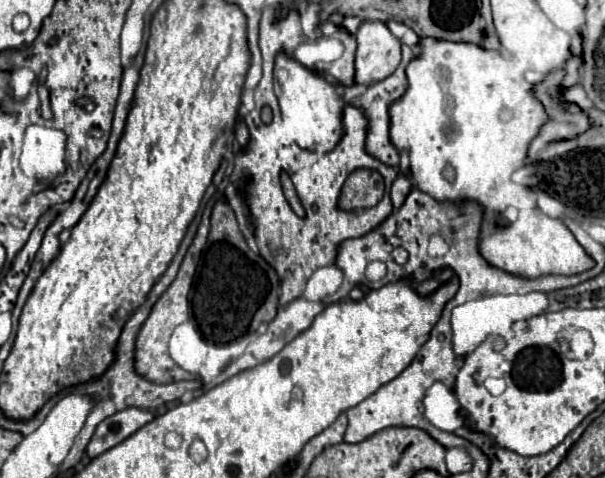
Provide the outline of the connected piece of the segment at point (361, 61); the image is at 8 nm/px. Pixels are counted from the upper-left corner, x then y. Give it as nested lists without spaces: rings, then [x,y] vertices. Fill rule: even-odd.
[[[364,21],[356,33],[356,83],[370,85],[394,73],[402,59],[402,43],[382,21]]]

